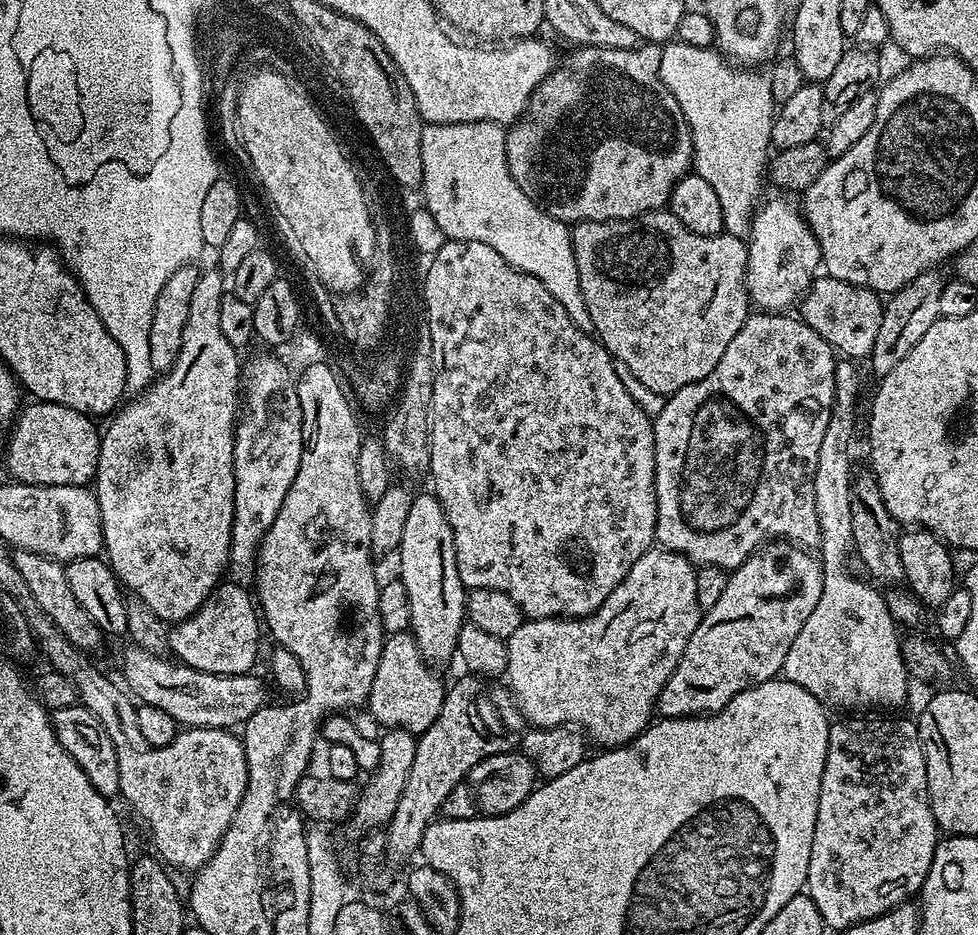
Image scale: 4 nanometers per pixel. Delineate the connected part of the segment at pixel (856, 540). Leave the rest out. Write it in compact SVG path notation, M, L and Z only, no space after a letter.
M857 471L851 483L853 510L853 549L855 555L860 555L864 568L873 576L871 579L877 585L888 584L896 586L904 580L902 570L902 554L900 553L900 537L898 525L886 510L882 502L882 494L875 476L871 471Z

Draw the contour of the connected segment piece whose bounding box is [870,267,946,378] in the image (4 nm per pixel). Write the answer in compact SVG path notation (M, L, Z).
M939 267L928 268L914 282L902 286L897 292L891 293L884 304L882 314L882 326L878 328L878 338L874 340L874 350L870 357L872 363L873 377L879 378L890 374L914 346L918 346L918 341L922 339L922 334L934 326L934 322L941 319L938 305L942 299L942 286L946 279L945 273L940 273Z

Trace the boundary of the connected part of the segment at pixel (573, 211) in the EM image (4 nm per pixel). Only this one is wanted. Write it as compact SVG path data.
M644 42L630 50L610 50L598 46L576 46L564 60L564 65L553 67L552 72L536 87L528 100L523 116L507 129L504 137L506 146L506 162L514 182L528 195L546 214L563 220L569 225L579 224L582 220L629 220L641 216L644 212L663 209L672 197L674 186L684 176L689 175L692 168L692 135L686 122L686 114L682 114L682 106L670 94L668 87L660 77L661 45L656 42Z

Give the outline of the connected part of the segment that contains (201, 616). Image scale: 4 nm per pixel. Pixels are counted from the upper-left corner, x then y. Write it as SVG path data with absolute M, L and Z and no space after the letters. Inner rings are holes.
M229 580L217 585L215 591L211 593L208 600L190 618L181 620L177 625L173 625L168 633L169 651L181 663L190 666L192 669L202 670L203 673L234 674L251 673L252 666L258 656L258 642L260 628L262 632L262 622L253 598L253 595L243 589L241 583Z

